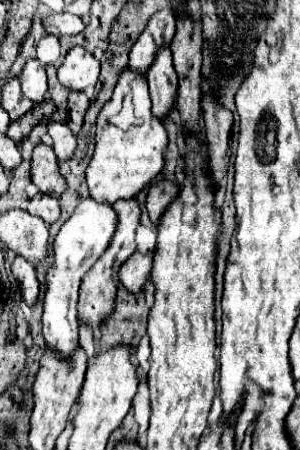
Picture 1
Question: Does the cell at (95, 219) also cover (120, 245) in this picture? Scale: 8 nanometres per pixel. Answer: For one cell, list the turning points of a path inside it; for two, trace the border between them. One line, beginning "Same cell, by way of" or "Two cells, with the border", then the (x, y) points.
Two cells, with the border (78, 313), (78, 299), (83, 276), (109, 247), (113, 234), (117, 229), (117, 213), (113, 210), (112, 206)

